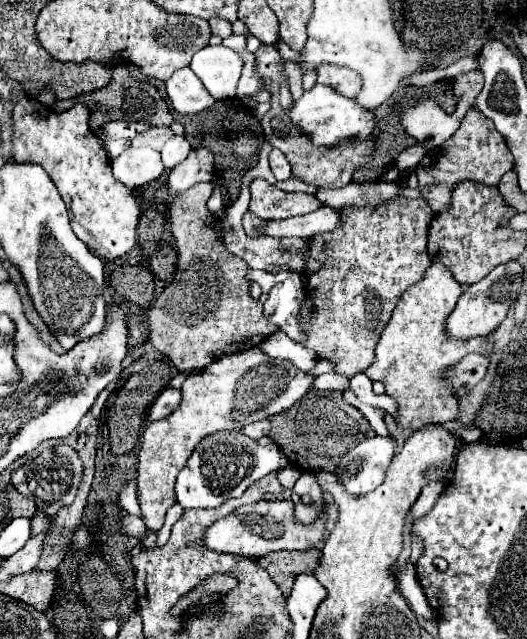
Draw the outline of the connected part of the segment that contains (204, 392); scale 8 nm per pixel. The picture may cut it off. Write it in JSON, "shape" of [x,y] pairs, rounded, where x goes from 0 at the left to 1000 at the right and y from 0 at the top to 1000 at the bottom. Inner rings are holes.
{"shape":[[[490,543],[425,556],[380,584],[353,590],[342,606],[345,628],[338,640],[296,662],[281,662],[266,678],[258,753],[273,822],[292,834],[304,831],[319,793],[334,787],[334,743],[391,681],[410,678],[414,671],[459,671],[478,659],[497,659],[512,649],[535,646],[577,621],[592,599],[596,590],[573,584],[550,565],[505,559]]]}

